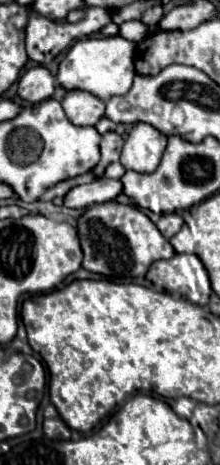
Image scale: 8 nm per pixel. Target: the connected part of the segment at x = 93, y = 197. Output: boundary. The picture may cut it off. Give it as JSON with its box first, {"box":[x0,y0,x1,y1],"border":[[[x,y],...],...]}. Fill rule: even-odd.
{"box":[63,179,121,209],"border":[[[99,179],[87,185],[75,185],[71,187],[65,197],[63,203],[69,209],[81,209],[81,207],[91,207],[95,203],[107,203],[113,197],[117,197],[121,193],[121,183],[117,179]]]}

